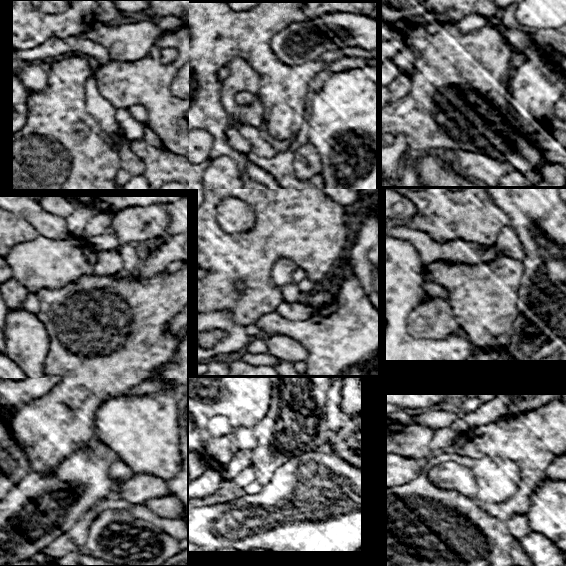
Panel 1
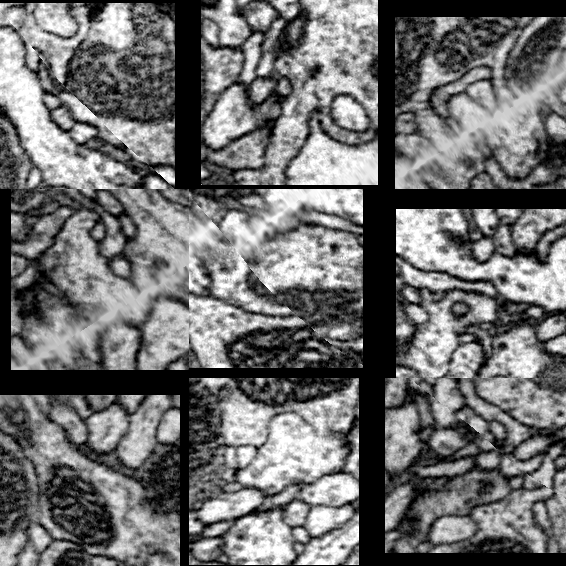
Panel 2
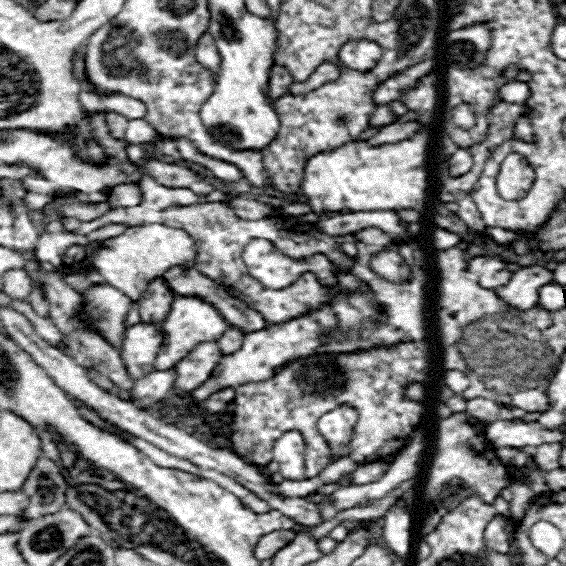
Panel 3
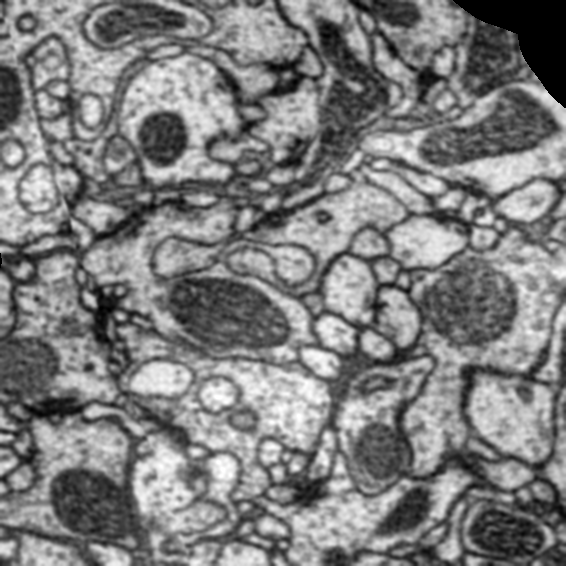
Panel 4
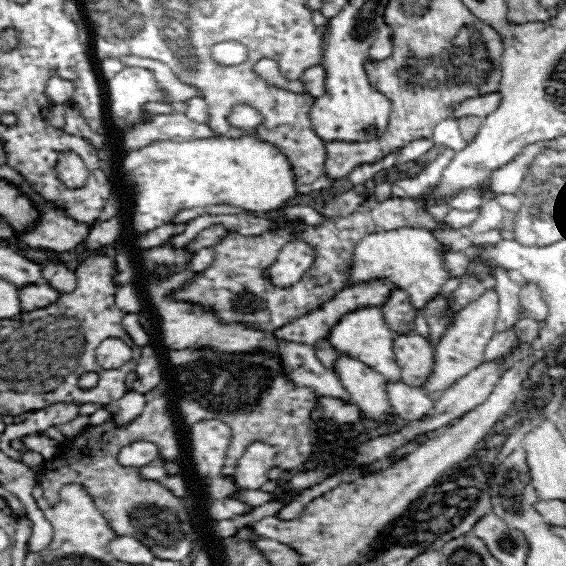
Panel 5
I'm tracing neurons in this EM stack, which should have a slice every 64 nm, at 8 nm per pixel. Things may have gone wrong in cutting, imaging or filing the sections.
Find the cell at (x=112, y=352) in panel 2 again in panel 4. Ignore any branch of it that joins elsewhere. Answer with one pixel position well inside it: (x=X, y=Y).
(x=399, y=318)

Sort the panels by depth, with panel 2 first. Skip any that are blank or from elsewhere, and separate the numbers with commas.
2, 5, 3, 1, 4

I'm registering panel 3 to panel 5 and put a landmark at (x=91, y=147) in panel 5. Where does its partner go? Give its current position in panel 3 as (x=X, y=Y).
(x=491, y=154)

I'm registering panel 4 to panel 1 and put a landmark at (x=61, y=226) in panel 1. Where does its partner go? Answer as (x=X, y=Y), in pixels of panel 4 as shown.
(x=438, y=208)

